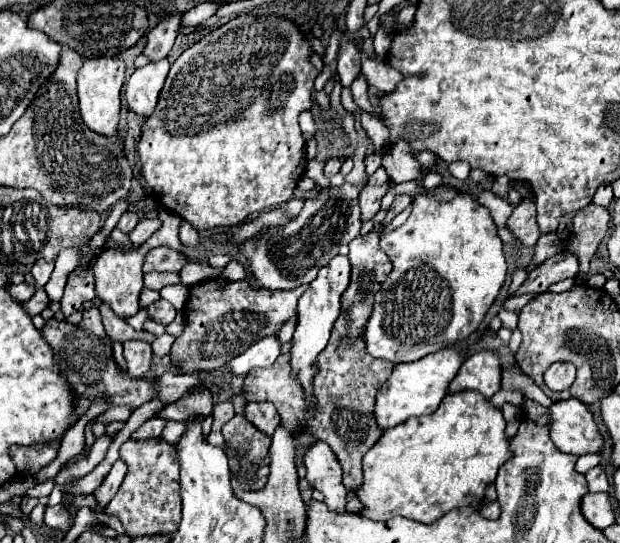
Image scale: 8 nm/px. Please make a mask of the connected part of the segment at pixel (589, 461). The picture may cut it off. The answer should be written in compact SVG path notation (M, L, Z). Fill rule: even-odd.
M582 455L582 457L578 457L576 471L578 471L578 473L586 473L586 471L590 471L592 467L596 467L598 463L600 463L600 455Z

